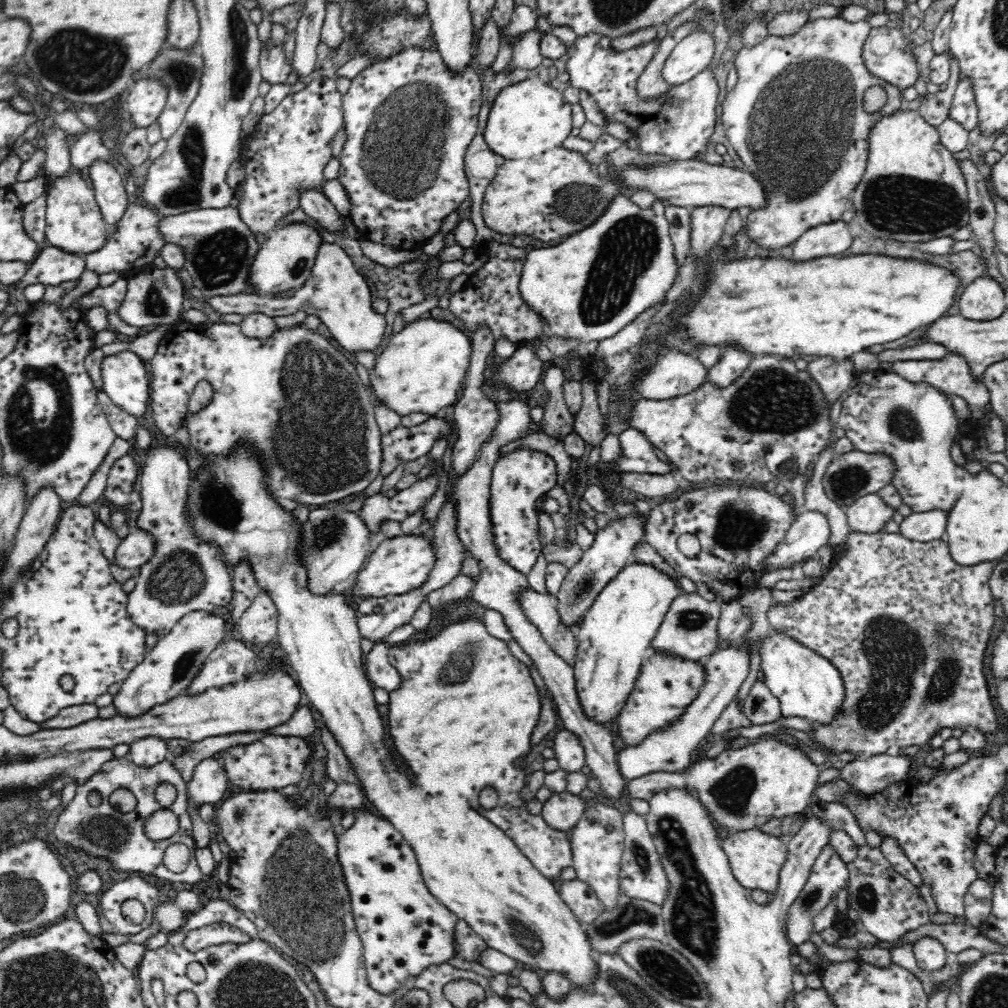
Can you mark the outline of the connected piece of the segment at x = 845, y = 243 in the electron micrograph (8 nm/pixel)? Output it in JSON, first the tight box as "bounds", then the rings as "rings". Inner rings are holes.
{"bounds":[790,222,852,263],"rings":[[[844,222],[822,224],[810,228],[793,242],[790,261],[800,263],[823,256],[841,256],[852,241],[852,236]]]}

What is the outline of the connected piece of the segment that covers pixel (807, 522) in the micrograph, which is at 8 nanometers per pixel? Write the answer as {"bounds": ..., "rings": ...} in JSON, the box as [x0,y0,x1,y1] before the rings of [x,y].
{"bounds":[762,510,830,573],"rings":[[[803,510],[786,530],[784,538],[772,548],[762,563],[766,572],[773,573],[780,569],[804,562],[822,548],[830,538],[828,520],[820,512]]]}

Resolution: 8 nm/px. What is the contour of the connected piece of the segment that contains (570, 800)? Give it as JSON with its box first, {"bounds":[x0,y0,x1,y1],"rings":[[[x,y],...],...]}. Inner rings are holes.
{"bounds":[540,790,585,832],"rings":[[[566,790],[553,793],[543,803],[540,815],[548,827],[556,831],[570,832],[584,814],[584,798],[585,794],[572,795]]]}

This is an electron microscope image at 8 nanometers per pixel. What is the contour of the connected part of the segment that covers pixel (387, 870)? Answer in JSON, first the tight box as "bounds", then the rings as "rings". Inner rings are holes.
{"bounds":[336,809,459,997],"rings":[[[358,809],[354,825],[337,839],[336,855],[350,893],[350,907],[364,946],[367,979],[372,989],[393,997],[395,990],[408,979],[417,977],[429,966],[447,963],[455,957],[454,933],[459,919],[430,892],[421,875],[413,848],[391,822]]]}

